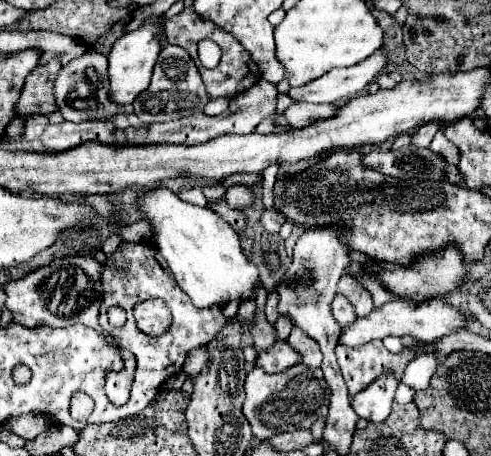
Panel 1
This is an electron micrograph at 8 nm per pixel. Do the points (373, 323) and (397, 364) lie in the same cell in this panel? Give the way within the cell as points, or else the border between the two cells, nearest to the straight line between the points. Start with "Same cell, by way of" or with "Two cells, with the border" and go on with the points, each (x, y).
Two cells, with the border (337, 345), (342, 345), (349, 349), (357, 349), (357, 347), (361, 347), (361, 345), (369, 341), (381, 340)

